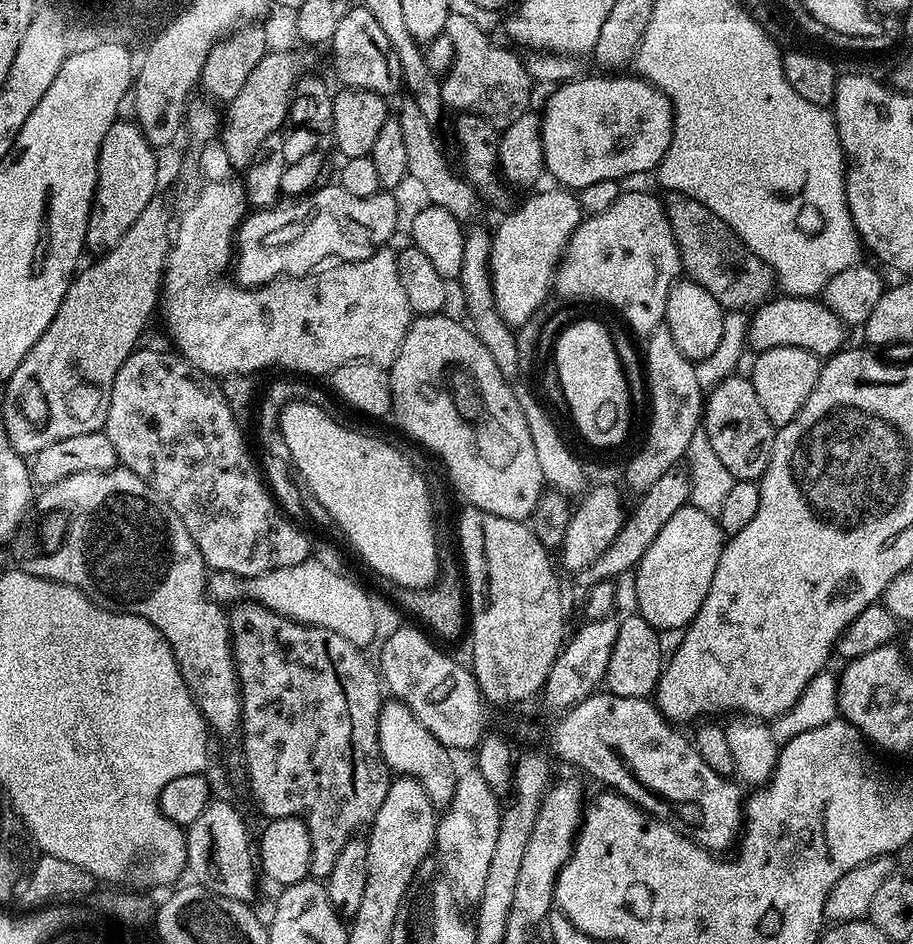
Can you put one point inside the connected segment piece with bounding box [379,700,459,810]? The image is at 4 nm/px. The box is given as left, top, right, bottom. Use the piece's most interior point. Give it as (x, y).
(408, 748)

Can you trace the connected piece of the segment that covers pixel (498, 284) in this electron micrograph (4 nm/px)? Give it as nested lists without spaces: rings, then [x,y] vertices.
[[[562,188],[538,192],[524,201],[493,231],[491,246],[492,293],[501,318],[509,326],[519,326],[545,304],[548,288],[553,285],[556,267],[568,247],[572,232],[584,213],[579,199]]]

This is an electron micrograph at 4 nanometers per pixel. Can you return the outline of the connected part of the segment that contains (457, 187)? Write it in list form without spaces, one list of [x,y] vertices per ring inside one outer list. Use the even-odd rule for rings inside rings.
[[[411,98],[404,100],[404,105],[400,108],[400,113],[395,117],[398,126],[402,126],[402,138],[406,145],[406,166],[408,175],[414,181],[420,183],[420,188],[425,192],[427,203],[442,206],[442,210],[450,210],[454,218],[461,222],[472,222],[482,209],[480,193],[464,179],[459,171],[456,172],[448,165],[448,160],[444,157],[444,148],[440,145],[440,140],[436,137],[437,129],[422,115],[422,110],[414,106]]]

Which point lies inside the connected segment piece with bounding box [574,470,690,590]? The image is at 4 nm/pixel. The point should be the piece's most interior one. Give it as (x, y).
(661, 500)

